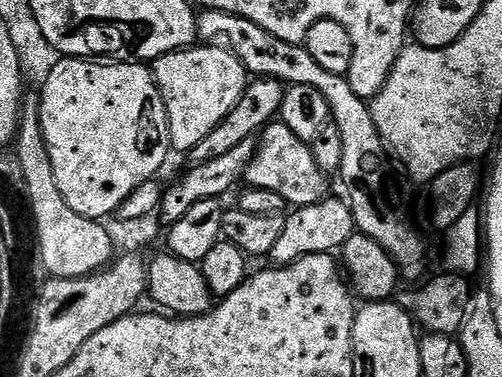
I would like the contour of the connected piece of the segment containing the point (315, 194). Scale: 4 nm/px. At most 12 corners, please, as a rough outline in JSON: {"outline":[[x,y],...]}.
{"outline":[[280,120],[261,131],[244,181],[293,208],[319,204],[330,179]]}

